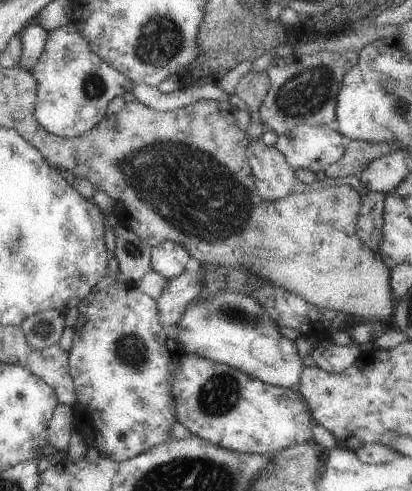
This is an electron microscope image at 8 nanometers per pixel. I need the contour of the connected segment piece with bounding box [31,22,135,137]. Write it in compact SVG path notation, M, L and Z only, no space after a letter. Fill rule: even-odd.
M71 22L60 26L56 30L48 31L44 50L38 62L32 67L31 73L37 80L37 97L35 108L33 109L34 116L44 130L59 137L77 137L94 128L107 115L107 106L110 101L113 98L122 97L123 94L132 90L135 85L120 71L113 69L112 66L97 57L89 47L86 38L80 34L76 25Z

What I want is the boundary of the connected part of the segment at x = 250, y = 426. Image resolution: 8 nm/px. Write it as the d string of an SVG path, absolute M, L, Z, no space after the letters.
M176 352L178 366L172 373L171 393L175 402L176 421L190 430L192 435L213 445L241 453L258 453L273 456L279 450L310 441L313 425L304 397L296 388L274 386L244 374L241 370L217 363L197 353Z

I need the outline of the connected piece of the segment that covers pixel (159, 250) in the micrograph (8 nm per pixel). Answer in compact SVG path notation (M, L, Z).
M164 241L151 247L151 270L170 280L185 271L191 254L174 241Z

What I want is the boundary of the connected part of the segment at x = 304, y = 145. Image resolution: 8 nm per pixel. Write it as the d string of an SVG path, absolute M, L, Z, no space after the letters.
M295 126L289 133L278 135L274 147L294 169L325 171L342 158L348 139L330 127Z

